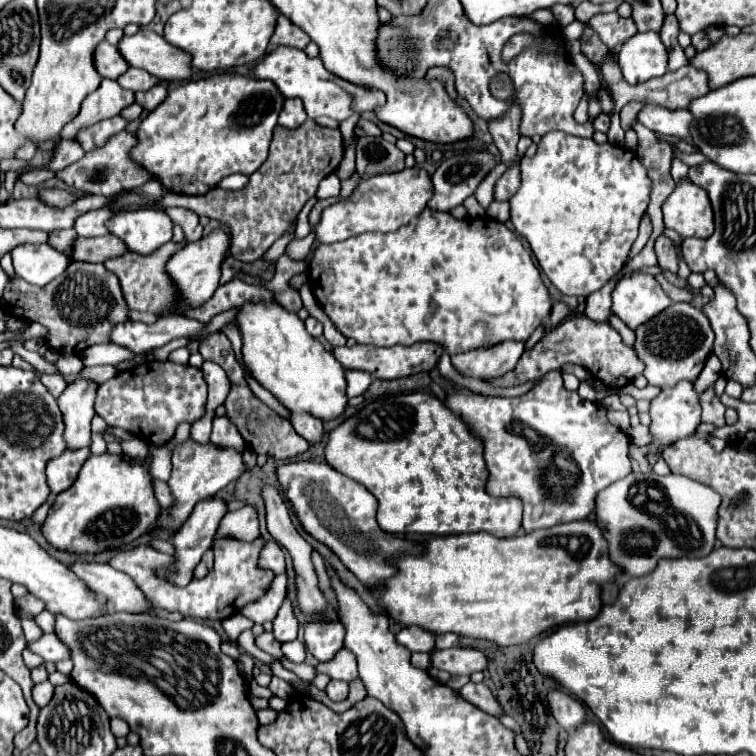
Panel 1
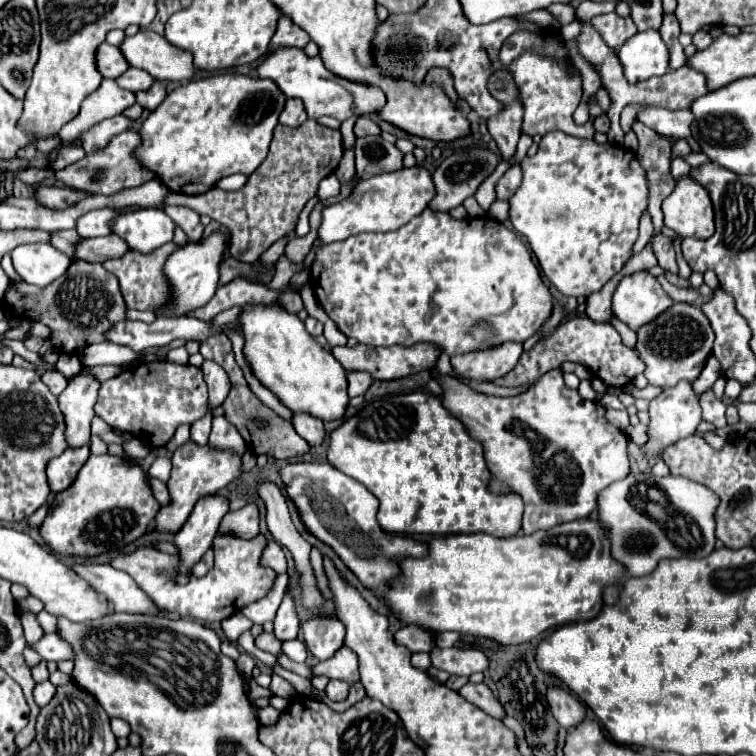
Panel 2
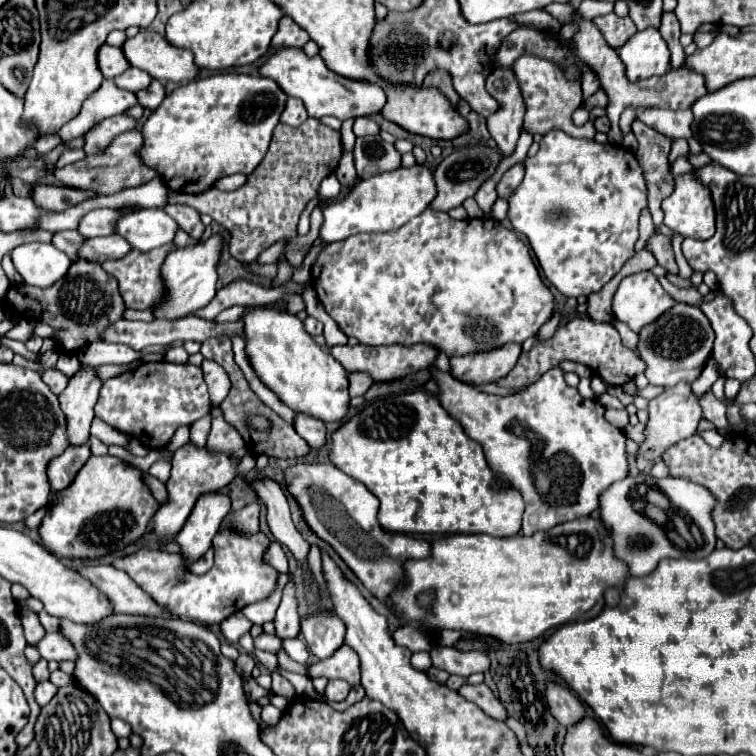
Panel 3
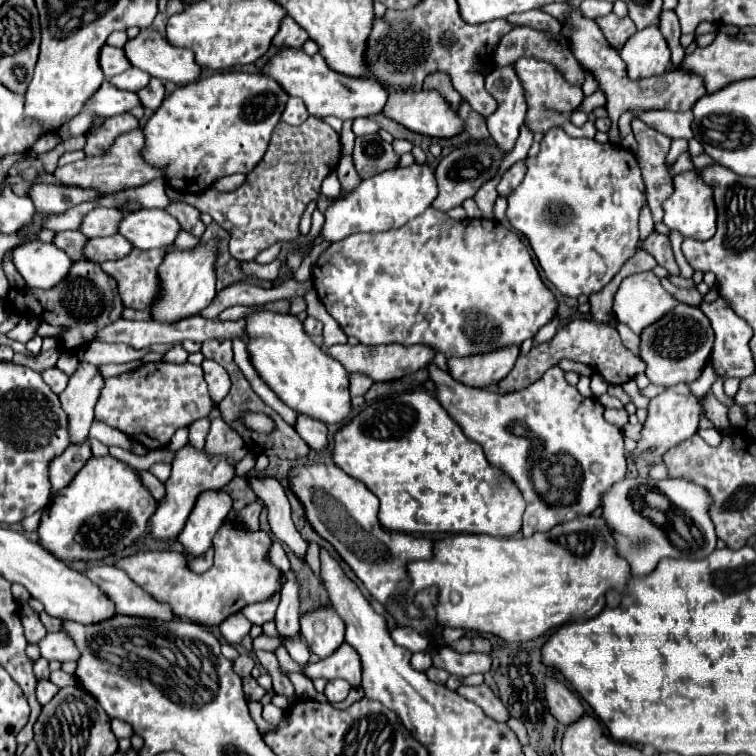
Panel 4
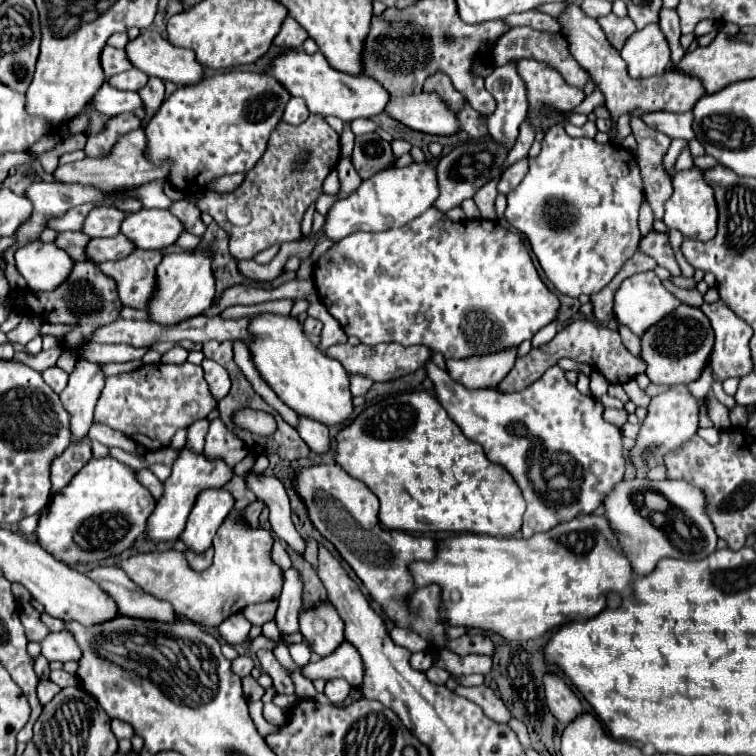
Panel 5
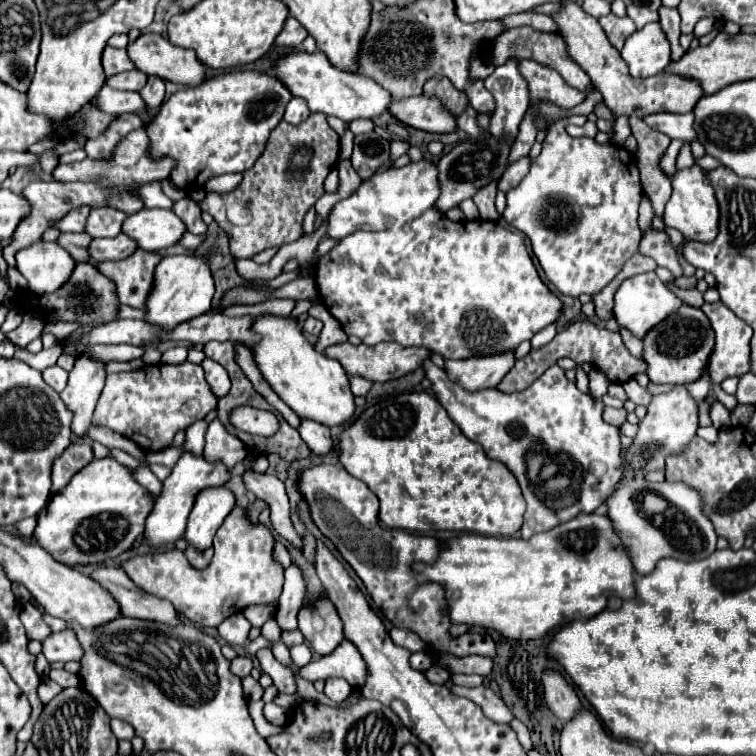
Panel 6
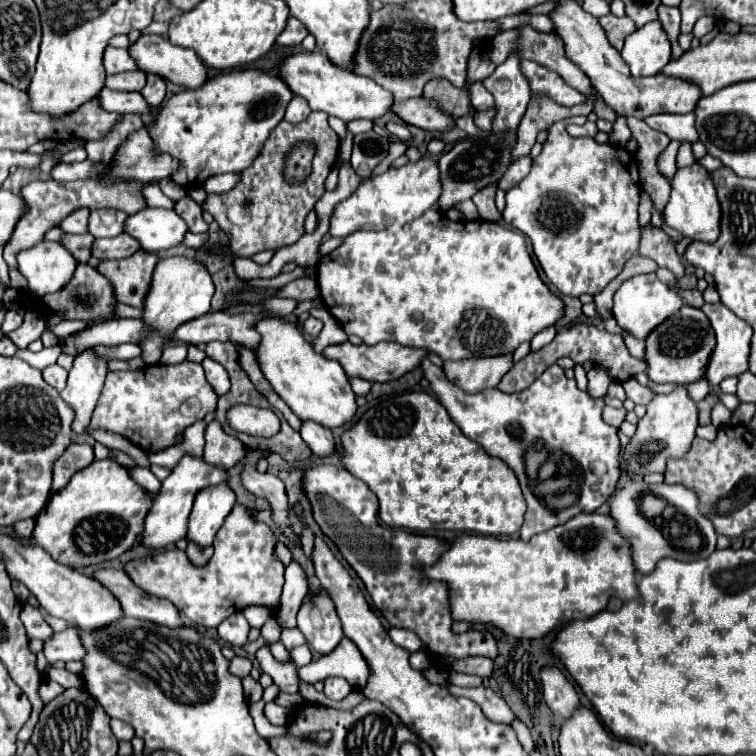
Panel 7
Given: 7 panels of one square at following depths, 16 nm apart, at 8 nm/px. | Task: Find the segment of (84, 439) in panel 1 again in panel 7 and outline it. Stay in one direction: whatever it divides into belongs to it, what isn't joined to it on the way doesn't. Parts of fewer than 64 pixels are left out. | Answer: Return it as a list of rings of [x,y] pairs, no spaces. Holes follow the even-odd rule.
[[[90,350],[78,354],[74,360],[74,366],[68,376],[68,384],[60,392],[60,396],[74,410],[72,430],[76,434],[84,434],[90,426],[96,400],[104,386],[106,366],[108,362],[104,358],[98,358]]]

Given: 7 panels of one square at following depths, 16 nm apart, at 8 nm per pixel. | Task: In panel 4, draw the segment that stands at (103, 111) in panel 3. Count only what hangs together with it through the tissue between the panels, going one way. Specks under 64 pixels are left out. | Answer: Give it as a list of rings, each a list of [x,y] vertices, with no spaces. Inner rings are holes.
[[[104,80],[100,90],[96,90],[94,96],[88,98],[88,104],[84,104],[82,112],[68,124],[64,124],[58,130],[58,134],[62,140],[86,134],[86,130],[94,124],[96,118],[110,118],[116,114],[124,114],[134,106],[140,106],[140,100],[134,92],[124,92],[116,88],[110,80]]]

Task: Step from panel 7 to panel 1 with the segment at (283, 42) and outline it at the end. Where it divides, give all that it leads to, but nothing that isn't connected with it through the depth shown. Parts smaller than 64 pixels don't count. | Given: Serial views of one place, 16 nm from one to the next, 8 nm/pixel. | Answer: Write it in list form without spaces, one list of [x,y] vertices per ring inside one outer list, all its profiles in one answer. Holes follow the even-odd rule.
[[[280,16],[276,22],[276,32],[270,38],[272,48],[274,48],[274,44],[284,44],[284,46],[294,46],[298,50],[304,50],[310,44],[310,38],[306,36],[306,32],[296,28],[290,20]]]

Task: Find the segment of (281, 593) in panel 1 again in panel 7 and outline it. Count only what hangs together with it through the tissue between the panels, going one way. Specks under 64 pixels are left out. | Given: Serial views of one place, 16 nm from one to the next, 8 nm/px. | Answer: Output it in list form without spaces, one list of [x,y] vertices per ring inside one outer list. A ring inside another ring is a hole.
[[[248,606],[242,610],[242,614],[246,616],[246,620],[250,622],[252,628],[262,628],[262,624],[274,616],[274,608],[270,608],[270,606]]]

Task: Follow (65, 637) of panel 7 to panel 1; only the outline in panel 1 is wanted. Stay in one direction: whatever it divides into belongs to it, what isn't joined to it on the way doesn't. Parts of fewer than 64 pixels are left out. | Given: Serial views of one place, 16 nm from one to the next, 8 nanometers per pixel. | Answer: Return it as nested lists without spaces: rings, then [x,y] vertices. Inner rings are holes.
[[[42,634],[36,642],[28,642],[28,650],[42,656],[44,662],[58,662],[68,658],[68,646],[56,634]]]

